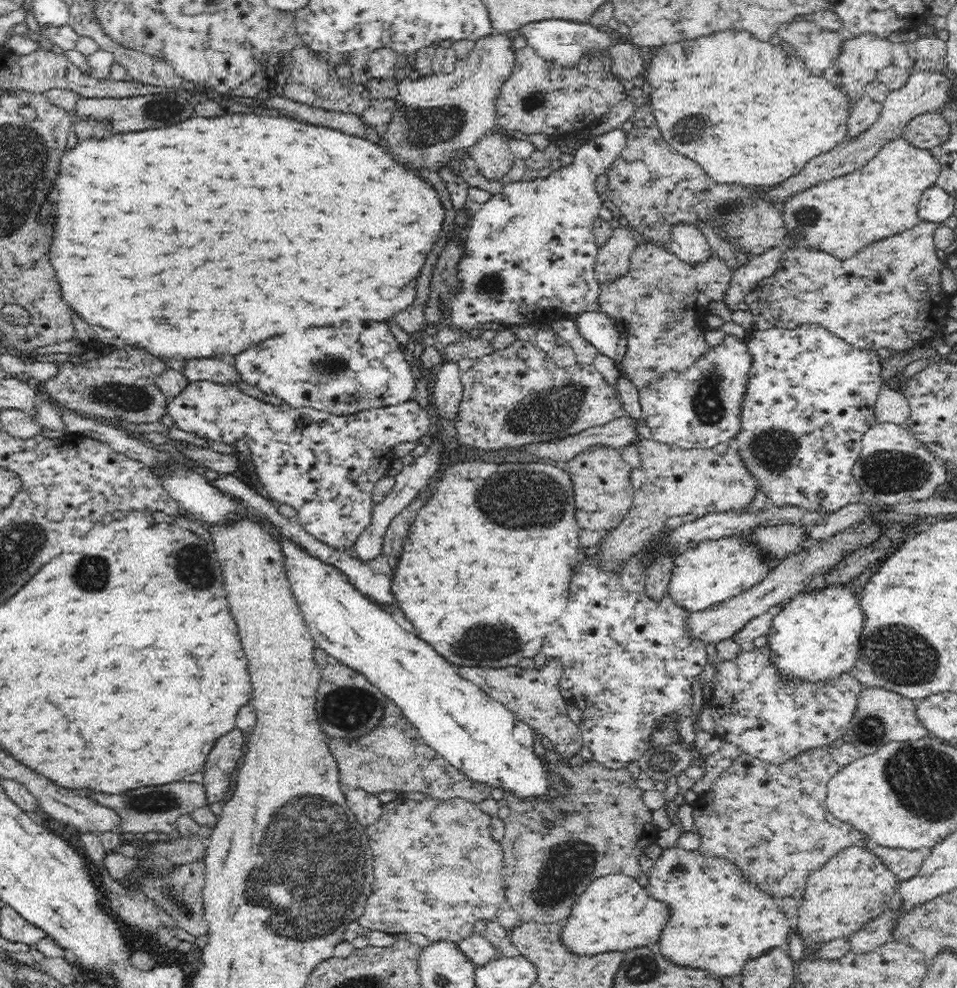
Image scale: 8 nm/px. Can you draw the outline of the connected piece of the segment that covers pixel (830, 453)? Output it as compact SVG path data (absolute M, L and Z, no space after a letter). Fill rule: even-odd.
M803 322L790 329L772 327L756 331L749 339L749 347L750 351L752 351L754 362L752 362L752 368L750 368L748 392L746 392L746 400L744 401L744 406L742 406L742 430L737 435L740 444L738 452L749 463L750 470L760 479L762 492L777 505L792 503L807 509L824 507L838 510L851 502L858 502L862 492L854 482L851 470L861 450L863 433L876 423L871 416L871 412L878 396L878 391L883 386L880 377L882 364L880 354L875 352L874 349L854 346L853 343L849 343L846 339L826 329L825 326L813 322Z

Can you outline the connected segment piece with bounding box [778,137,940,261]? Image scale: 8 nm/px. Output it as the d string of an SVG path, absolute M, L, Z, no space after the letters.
M901 137L888 142L864 166L846 176L830 178L826 182L816 182L814 186L790 194L778 205L784 231L786 231L782 251L798 248L816 249L836 260L844 261L874 242L911 230L922 219L919 208L922 192L928 186L935 185L938 171L940 171L940 164L934 160L928 150L914 148Z

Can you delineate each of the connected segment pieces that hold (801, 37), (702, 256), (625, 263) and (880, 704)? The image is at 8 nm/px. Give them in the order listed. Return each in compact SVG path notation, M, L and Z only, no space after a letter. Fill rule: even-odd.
M800 20L781 22L774 35L793 46L794 54L798 54L800 60L821 77L834 64L840 44L847 34L824 30L812 20Z
M683 224L676 226L671 235L671 242L665 248L688 266L704 264L715 256L703 234L694 226L684 226Z
M619 227L604 246L598 249L593 270L600 289L626 276L634 250L638 247L631 230Z
M877 687L866 688L858 698L858 705L855 718L847 730L846 740L860 750L863 756L870 756L887 742L912 742L930 736L916 719L914 701L897 693Z

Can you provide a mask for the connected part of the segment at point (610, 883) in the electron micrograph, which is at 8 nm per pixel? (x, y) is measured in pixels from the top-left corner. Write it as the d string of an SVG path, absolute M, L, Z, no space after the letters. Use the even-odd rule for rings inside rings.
M625 874L600 876L590 883L580 900L574 904L572 914L564 921L564 943L578 953L595 953L605 950L627 951L639 946L656 946L664 932L664 926L670 922L672 908L667 902L654 897L647 887L638 883L634 877Z

